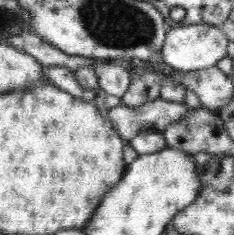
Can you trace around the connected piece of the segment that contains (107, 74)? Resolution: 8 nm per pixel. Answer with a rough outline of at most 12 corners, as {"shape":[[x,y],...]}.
{"shape":[[121,59],[97,61],[93,66],[98,86],[121,97],[131,73]]}

